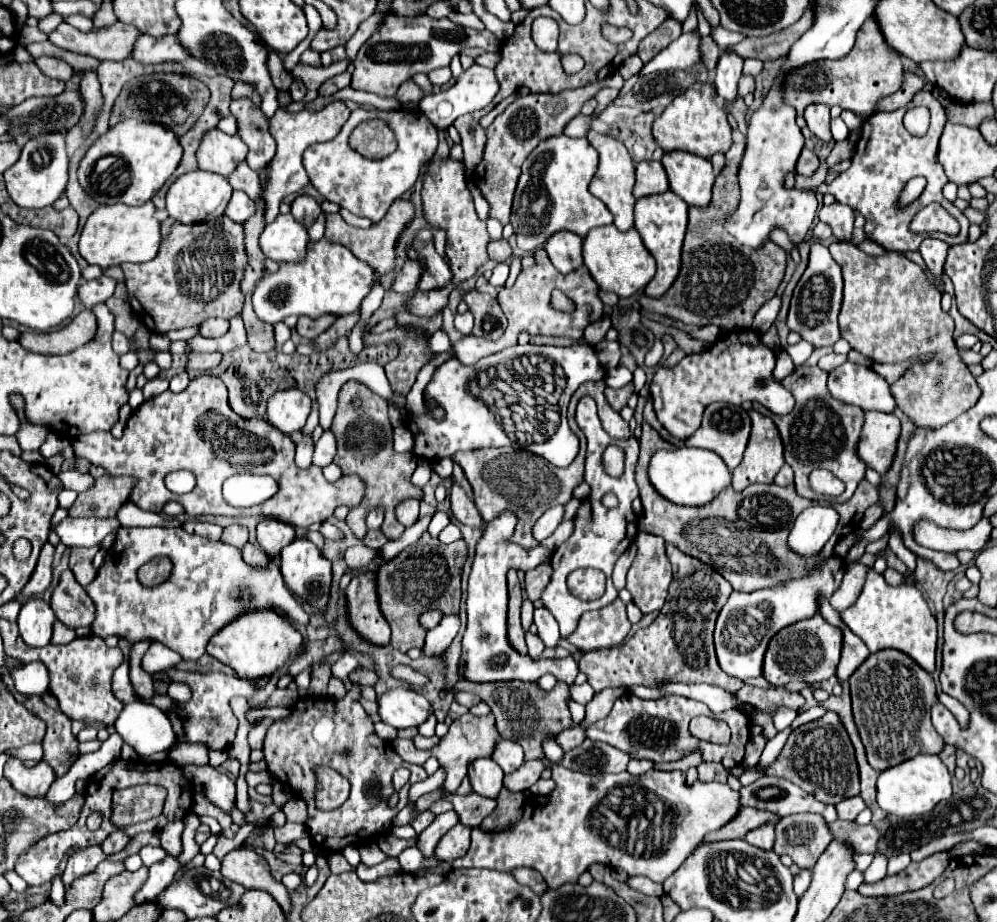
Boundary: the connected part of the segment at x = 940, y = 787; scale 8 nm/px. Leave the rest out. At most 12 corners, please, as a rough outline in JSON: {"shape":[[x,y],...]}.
{"shape":[[939,755],[885,769],[877,781],[883,811],[909,817],[951,795]]}

